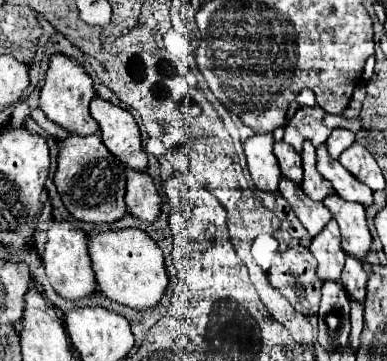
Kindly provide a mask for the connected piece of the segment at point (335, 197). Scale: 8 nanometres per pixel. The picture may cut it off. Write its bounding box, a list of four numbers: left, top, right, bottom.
[323,194,371,258]

